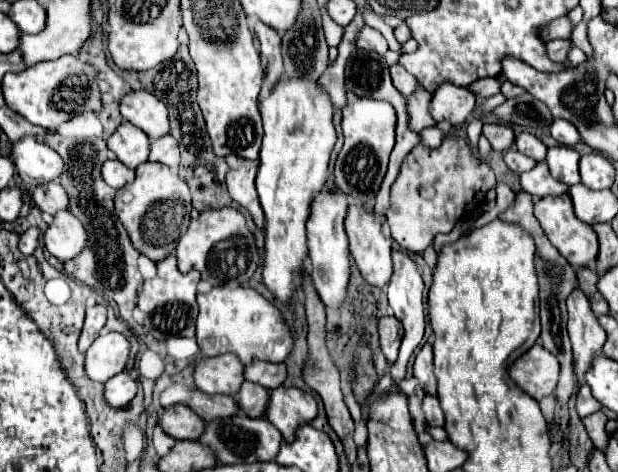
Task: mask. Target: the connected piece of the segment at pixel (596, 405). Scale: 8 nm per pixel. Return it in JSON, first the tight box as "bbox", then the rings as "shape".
{"bbox":[577,385,601,417],"shape":[[[583,385],[579,389],[579,395],[577,395],[577,413],[579,413],[579,417],[587,417],[589,413],[595,413],[599,409],[601,409],[601,403],[591,395],[589,385]]]}

